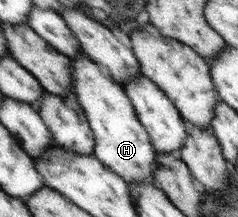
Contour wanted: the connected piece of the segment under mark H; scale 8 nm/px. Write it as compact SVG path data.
M78 53L71 58L71 77L74 98L80 104L92 129L95 147L93 154L104 166L111 168L128 184L152 183L155 173L155 151L151 138L138 120L124 87L109 75L109 70Z

